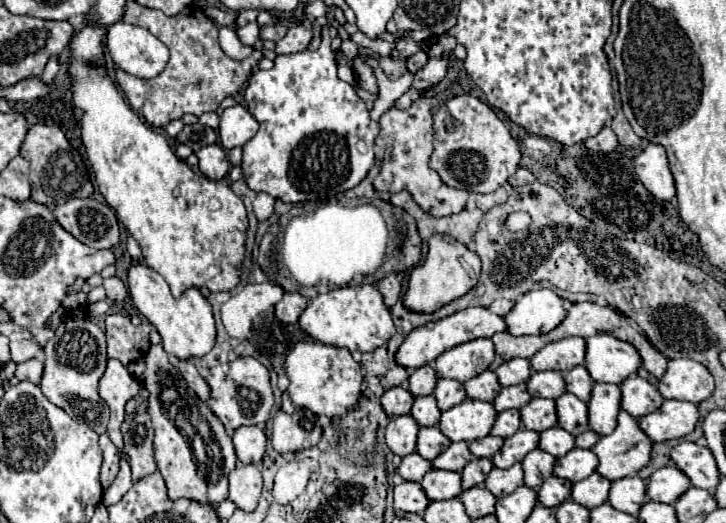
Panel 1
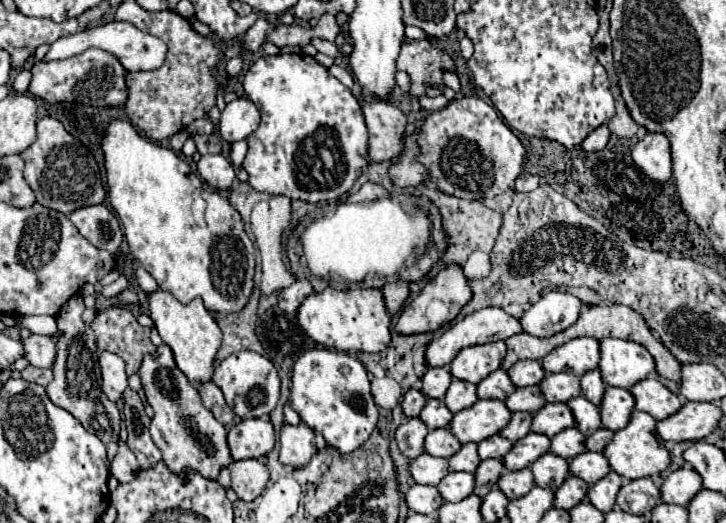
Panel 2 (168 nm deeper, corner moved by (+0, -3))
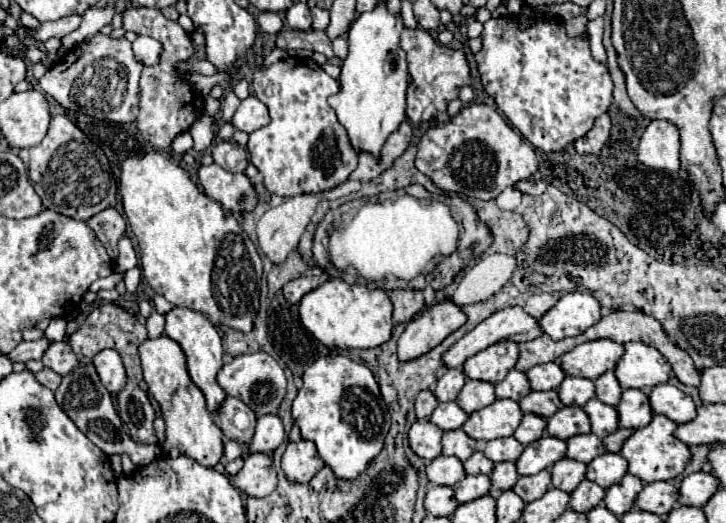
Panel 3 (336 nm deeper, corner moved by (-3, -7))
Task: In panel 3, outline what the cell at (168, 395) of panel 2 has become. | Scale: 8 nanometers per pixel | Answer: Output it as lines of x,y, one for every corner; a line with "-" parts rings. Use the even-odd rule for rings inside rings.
162,333
156,339
148,337
144,343
140,343
138,353
142,359
142,371
144,371
144,381
148,383
148,391
160,403
162,417
166,421
166,441
162,445
164,453
168,453
170,457
188,455
204,467
214,467
224,455
222,447
224,435
220,427
216,427
212,413
208,413
206,409
204,393
192,383
188,375
182,347
174,339
168,339
168,335

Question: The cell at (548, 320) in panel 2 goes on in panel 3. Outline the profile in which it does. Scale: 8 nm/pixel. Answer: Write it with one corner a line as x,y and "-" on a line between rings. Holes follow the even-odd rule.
566,293
540,319
540,325
552,339
576,337
600,321
600,309
598,299
594,299
590,293

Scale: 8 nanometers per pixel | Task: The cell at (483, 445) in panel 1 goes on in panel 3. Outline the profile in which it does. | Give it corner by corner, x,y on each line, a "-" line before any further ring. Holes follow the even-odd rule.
506,437
506,439
492,439
484,445
484,455
494,461
494,463
502,463
502,461
516,461
524,451
524,445
518,443
514,437

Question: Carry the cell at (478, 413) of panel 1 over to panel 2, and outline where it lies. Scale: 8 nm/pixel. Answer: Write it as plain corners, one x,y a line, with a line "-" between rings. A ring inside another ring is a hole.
477,401
475,405
453,415
449,431
461,443
479,443
497,435
511,419
511,411
503,401

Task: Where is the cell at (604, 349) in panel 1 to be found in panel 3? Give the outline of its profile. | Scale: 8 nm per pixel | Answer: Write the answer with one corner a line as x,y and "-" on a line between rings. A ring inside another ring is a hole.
626,343
624,355
616,367
616,377
622,389
652,389
670,379
672,367
668,359
652,345

